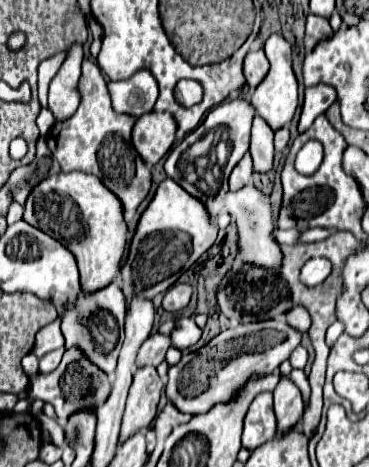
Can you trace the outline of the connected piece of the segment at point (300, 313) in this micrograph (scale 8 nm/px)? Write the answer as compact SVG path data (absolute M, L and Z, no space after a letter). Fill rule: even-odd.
M294 306L286 313L288 324L294 329L304 333L311 326L311 317L303 306Z

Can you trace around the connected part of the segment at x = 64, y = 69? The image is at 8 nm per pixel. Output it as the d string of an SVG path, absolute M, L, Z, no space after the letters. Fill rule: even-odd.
M75 44L69 48L67 54L69 54L67 60L63 62L57 76L49 84L49 110L53 112L55 120L67 120L67 116L73 116L81 100L79 76L83 50L79 44Z

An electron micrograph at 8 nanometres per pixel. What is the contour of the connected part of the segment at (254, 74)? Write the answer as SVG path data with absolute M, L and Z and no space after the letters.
M263 50L247 52L245 62L243 62L243 74L245 74L245 80L249 84L249 90L257 88L257 84L267 74L267 68L269 68L269 62L267 62L267 56Z

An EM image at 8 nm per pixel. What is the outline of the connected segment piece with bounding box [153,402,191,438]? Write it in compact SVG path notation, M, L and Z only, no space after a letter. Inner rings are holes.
M167 402L167 406L157 414L153 430L155 430L157 438L167 438L167 434L169 434L167 430L171 430L173 426L177 426L181 422L187 422L189 418L191 418L191 414L183 414L171 402ZM161 428L165 428L165 430L161 430Z

